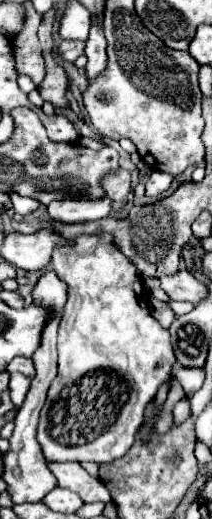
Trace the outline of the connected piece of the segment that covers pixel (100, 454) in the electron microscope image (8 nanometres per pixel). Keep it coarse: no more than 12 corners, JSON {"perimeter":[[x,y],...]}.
{"perimeter":[[113,237],[69,285],[47,461],[111,463],[171,381],[169,331]]}

